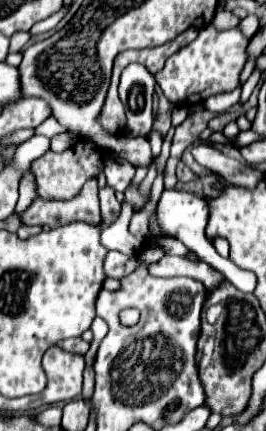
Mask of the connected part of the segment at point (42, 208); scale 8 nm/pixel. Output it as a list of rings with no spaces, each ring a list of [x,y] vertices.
[[[96,180],[84,184],[80,194],[74,200],[48,202],[34,200],[30,208],[22,214],[24,224],[48,224],[50,228],[70,224],[74,220],[98,224],[100,222],[100,206],[98,206],[98,186]]]

